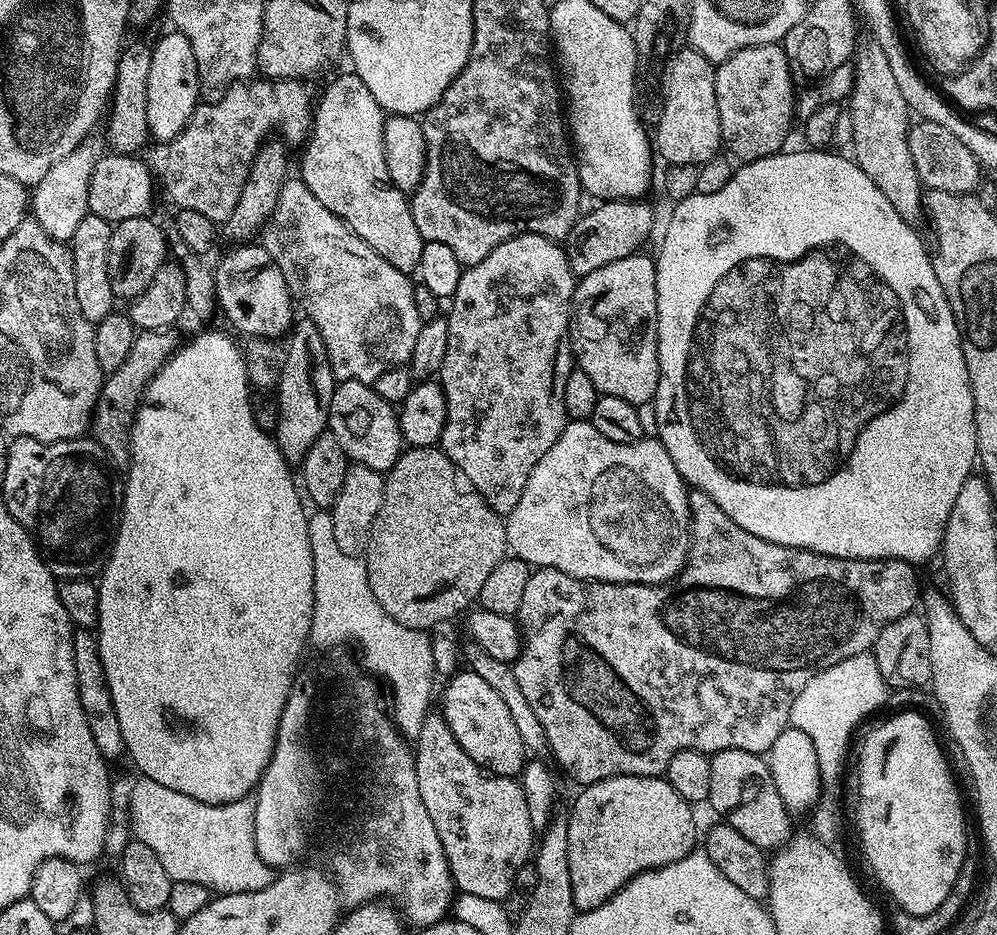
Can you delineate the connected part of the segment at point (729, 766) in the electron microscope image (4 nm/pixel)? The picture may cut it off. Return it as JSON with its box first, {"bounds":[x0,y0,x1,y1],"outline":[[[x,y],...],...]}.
{"bounds":[707,750,794,850],"outline":[[[722,750],[710,756],[710,794],[707,803],[716,812],[728,812],[726,822],[738,834],[750,838],[754,846],[765,850],[784,847],[794,835],[793,813],[782,802],[774,786],[772,770],[761,753],[750,750]]]}

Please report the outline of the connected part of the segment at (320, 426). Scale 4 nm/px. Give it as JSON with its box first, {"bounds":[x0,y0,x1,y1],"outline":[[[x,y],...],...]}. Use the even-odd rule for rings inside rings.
{"bounds":[274,318,338,466],"outline":[[[300,318],[292,328],[292,337],[286,340],[286,347],[286,366],[282,366],[280,383],[274,389],[278,406],[274,439],[289,465],[300,466],[314,440],[328,427],[330,398],[338,381],[332,373],[322,334],[318,334],[318,326],[314,326],[314,322]]]}

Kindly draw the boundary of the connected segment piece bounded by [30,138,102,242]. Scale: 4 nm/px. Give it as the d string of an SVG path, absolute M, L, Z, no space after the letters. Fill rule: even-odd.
M89 138L69 156L62 158L62 162L54 162L54 166L50 166L50 170L46 170L44 177L31 189L31 219L36 220L50 238L61 242L71 241L74 230L78 230L78 222L89 215L90 174L94 174L94 166L100 161L101 155L99 142L96 138Z

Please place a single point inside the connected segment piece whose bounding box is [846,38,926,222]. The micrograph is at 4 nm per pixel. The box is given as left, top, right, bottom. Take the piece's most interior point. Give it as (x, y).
(880, 146)

